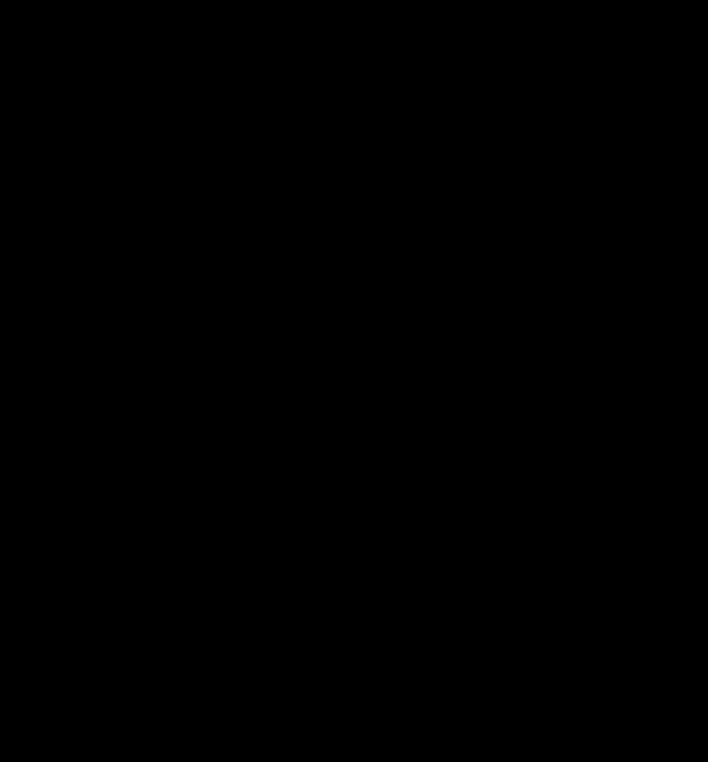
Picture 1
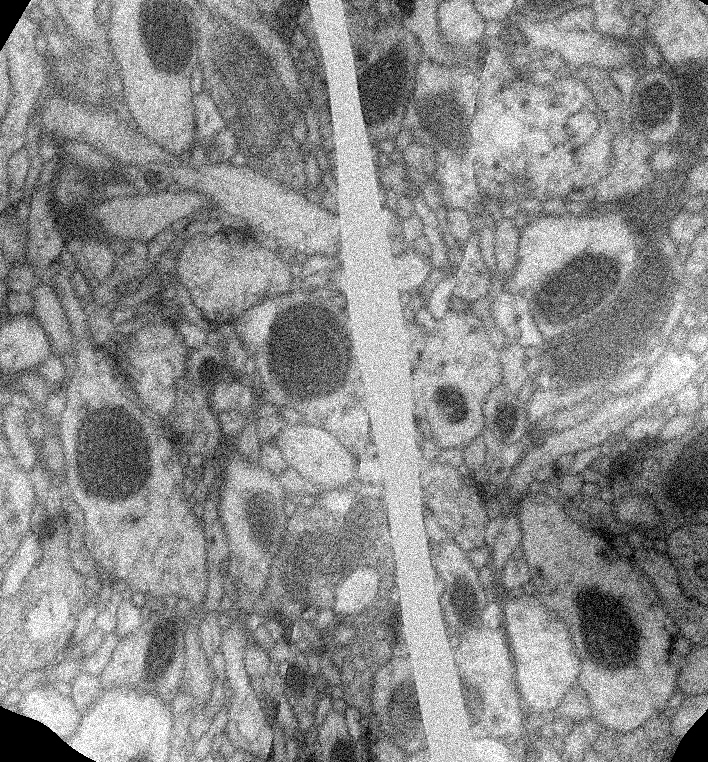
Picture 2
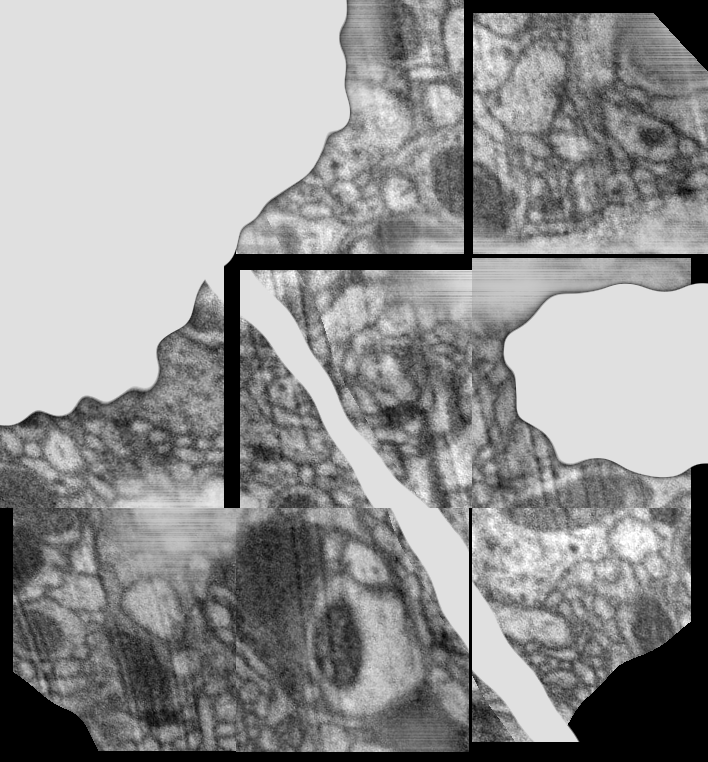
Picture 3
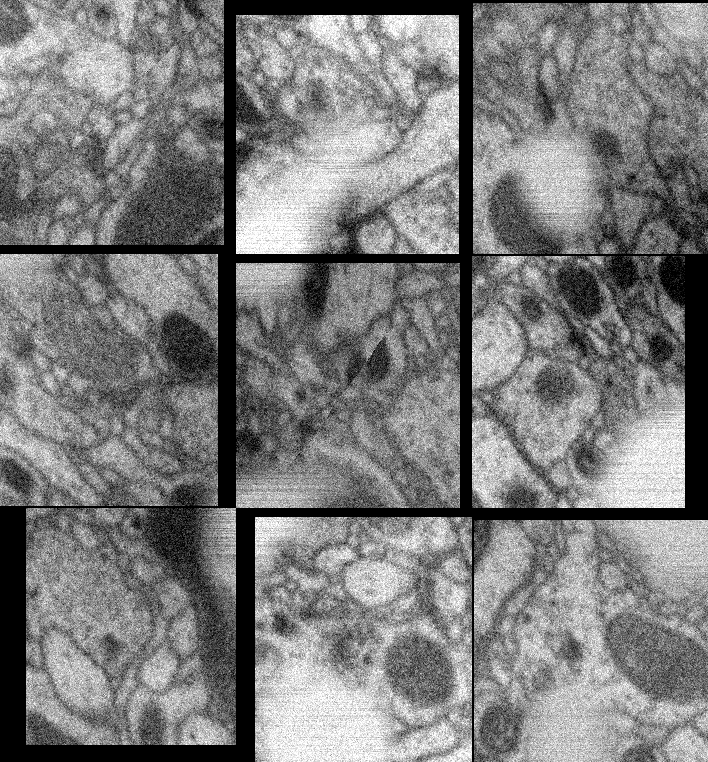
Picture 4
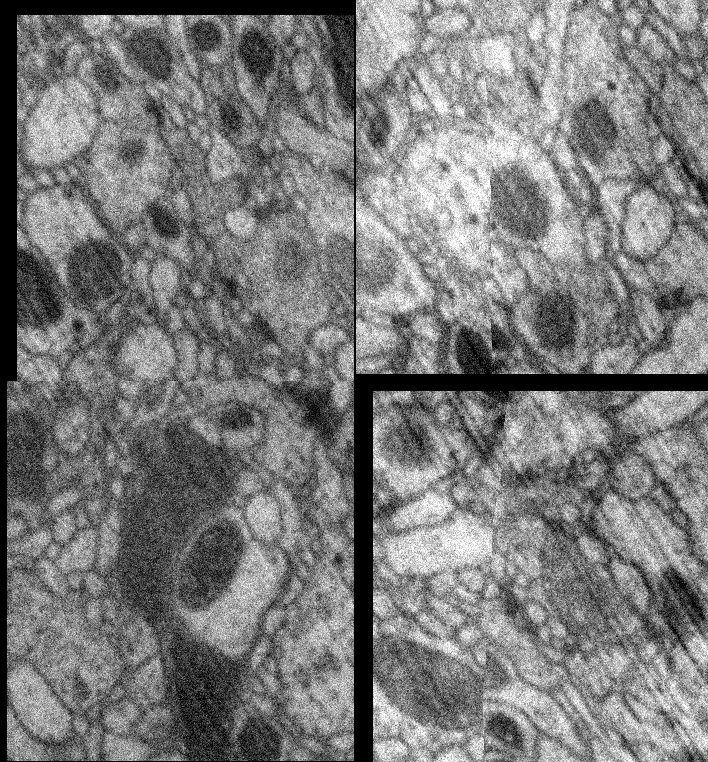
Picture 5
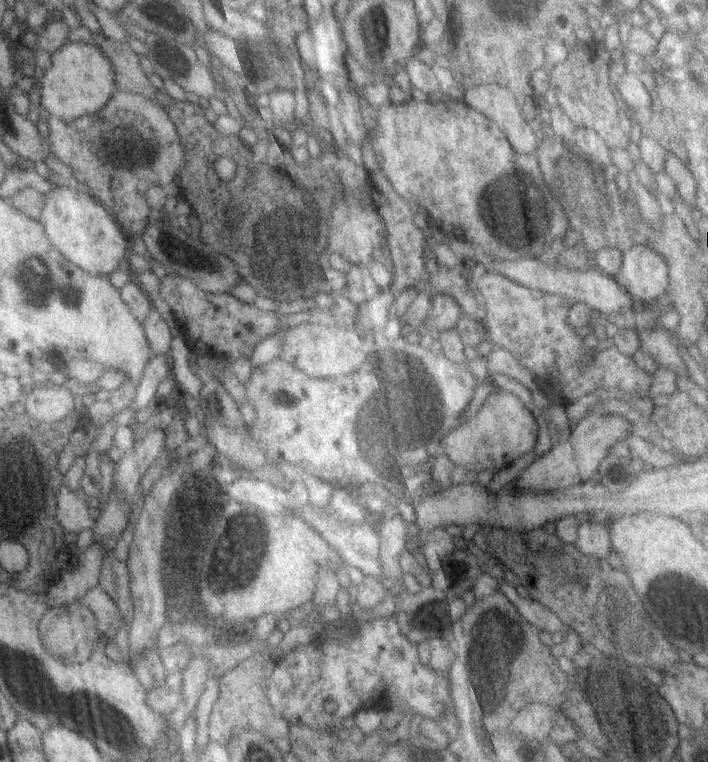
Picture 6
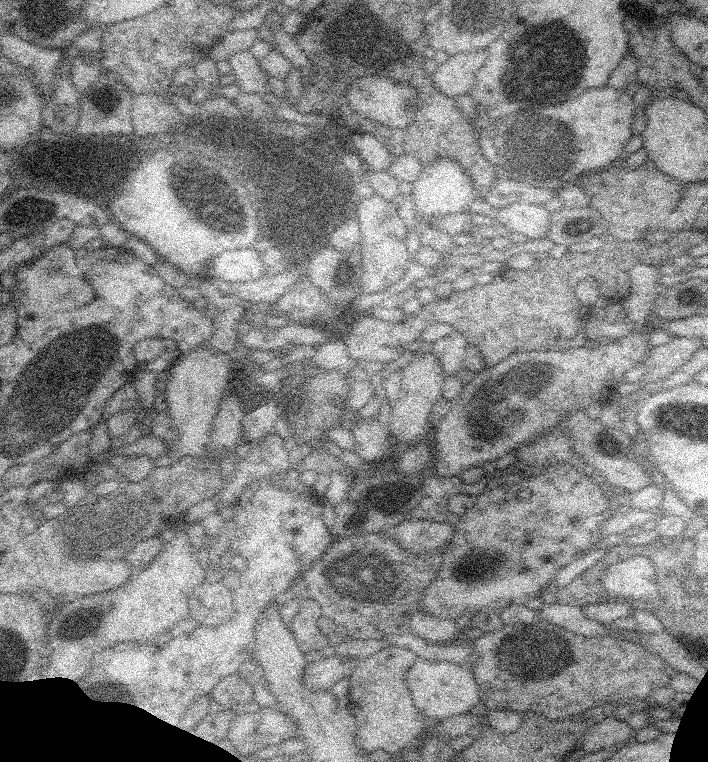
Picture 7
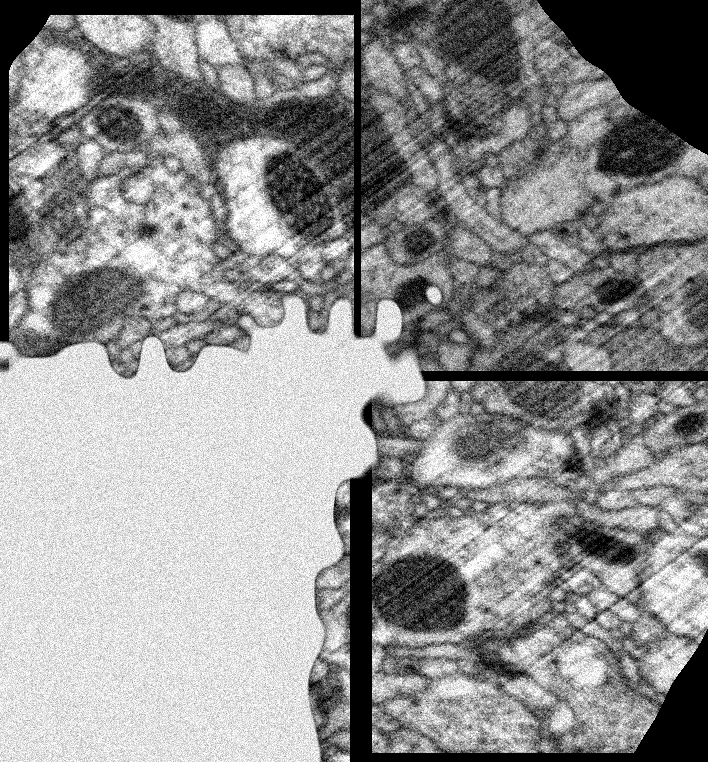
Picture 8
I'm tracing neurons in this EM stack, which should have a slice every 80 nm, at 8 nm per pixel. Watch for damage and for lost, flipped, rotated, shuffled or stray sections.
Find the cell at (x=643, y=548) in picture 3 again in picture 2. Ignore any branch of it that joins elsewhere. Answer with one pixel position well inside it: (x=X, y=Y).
(x=462, y=25)

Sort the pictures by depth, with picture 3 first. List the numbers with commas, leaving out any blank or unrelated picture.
3, 7, 5, 4, 8, 2, 6

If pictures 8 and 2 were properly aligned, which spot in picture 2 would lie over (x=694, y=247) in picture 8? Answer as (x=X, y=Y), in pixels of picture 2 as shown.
(x=512, y=689)

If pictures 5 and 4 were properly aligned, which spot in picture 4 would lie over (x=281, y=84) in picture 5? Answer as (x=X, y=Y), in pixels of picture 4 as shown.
(x=242, y=323)

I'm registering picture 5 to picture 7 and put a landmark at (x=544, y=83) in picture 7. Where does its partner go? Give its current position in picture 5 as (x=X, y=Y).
(x=28, y=282)

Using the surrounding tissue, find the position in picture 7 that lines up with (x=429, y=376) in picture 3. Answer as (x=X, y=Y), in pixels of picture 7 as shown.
(x=308, y=409)

